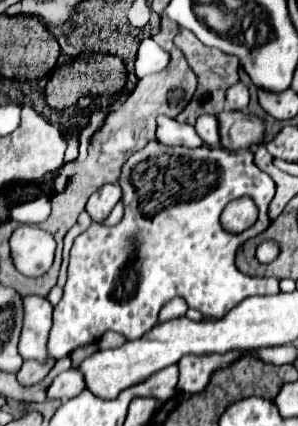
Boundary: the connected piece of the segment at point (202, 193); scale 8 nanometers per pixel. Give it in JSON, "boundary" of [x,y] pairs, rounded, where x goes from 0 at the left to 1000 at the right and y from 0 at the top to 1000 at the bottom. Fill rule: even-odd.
{"boundary":[[[507,331],[473,354],[446,359],[399,415],[399,434],[413,448],[419,500],[413,514],[379,528],[319,528],[279,542],[238,585],[232,608],[232,655],[218,669],[211,702],[178,730],[178,772],[164,786],[158,819],[178,843],[225,838],[258,815],[292,805],[326,805],[352,777],[406,782],[419,796],[446,800],[513,772],[534,754],[540,721],[574,707],[587,692],[607,692],[634,721],[668,725],[695,749],[755,744],[789,716],[842,692],[923,692],[936,688],[936,655],[923,650],[829,650],[789,627],[795,585],[829,566],[862,556],[903,533],[903,477],[923,458],[916,420],[883,406],[849,383],[849,354],[762,354],[762,350],[701,350],[701,345],[567,345],[547,336]],[[795,462],[842,462],[869,491],[869,514],[829,542],[782,552],[742,538],[735,505],[755,481]],[[433,552],[460,552],[473,575],[460,594],[433,599],[419,580],[419,561]]]}

